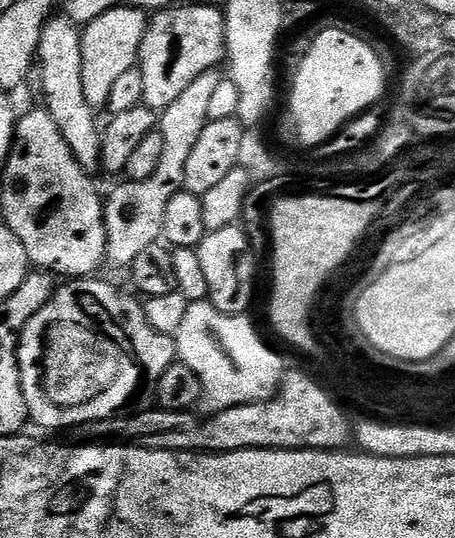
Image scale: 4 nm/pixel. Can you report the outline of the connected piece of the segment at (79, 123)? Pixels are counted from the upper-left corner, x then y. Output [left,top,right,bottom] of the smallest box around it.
[38,16,101,172]

